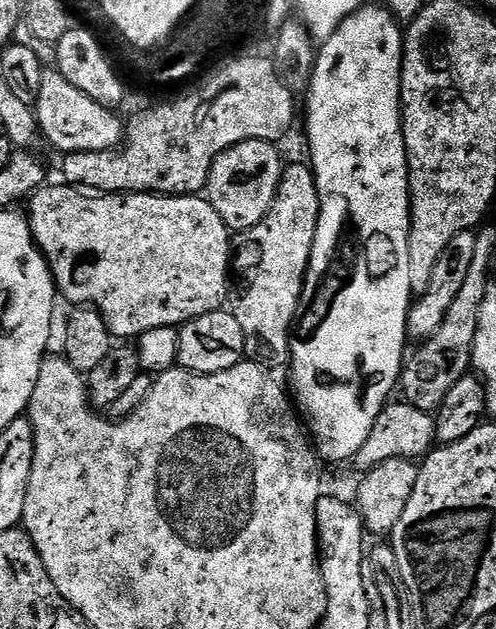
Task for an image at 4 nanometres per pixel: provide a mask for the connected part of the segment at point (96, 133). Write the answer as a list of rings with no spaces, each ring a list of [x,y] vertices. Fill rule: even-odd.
[[[47,70],[43,74],[35,111],[40,135],[44,139],[46,136],[50,146],[58,148],[61,154],[112,152],[122,143],[127,132],[126,125],[121,125],[114,109],[104,108],[99,102],[87,98],[83,90],[75,90],[75,86],[71,86],[71,82],[67,82],[67,78],[56,70]]]

